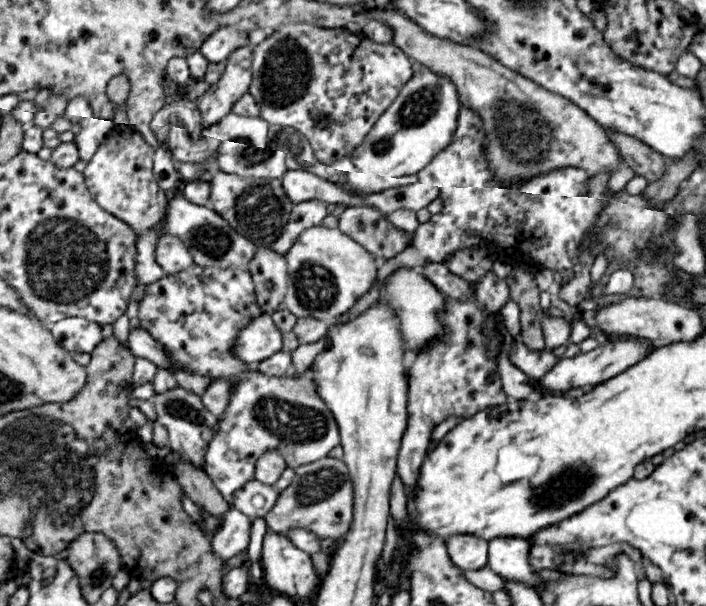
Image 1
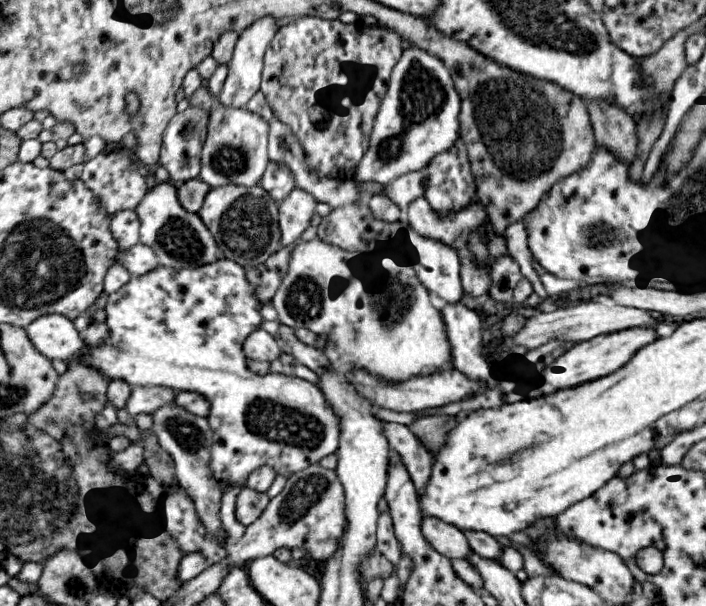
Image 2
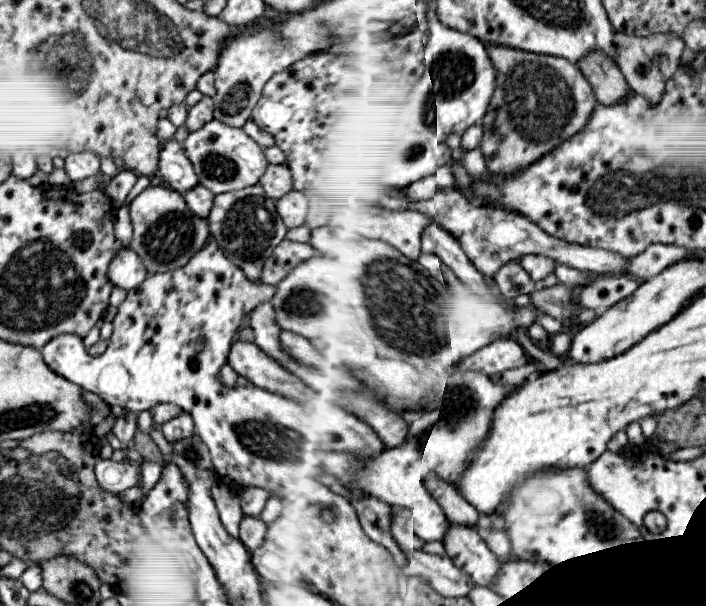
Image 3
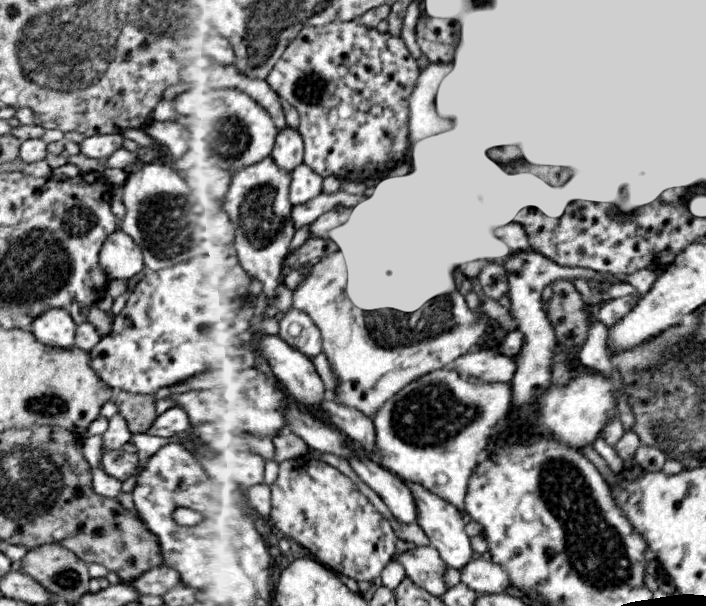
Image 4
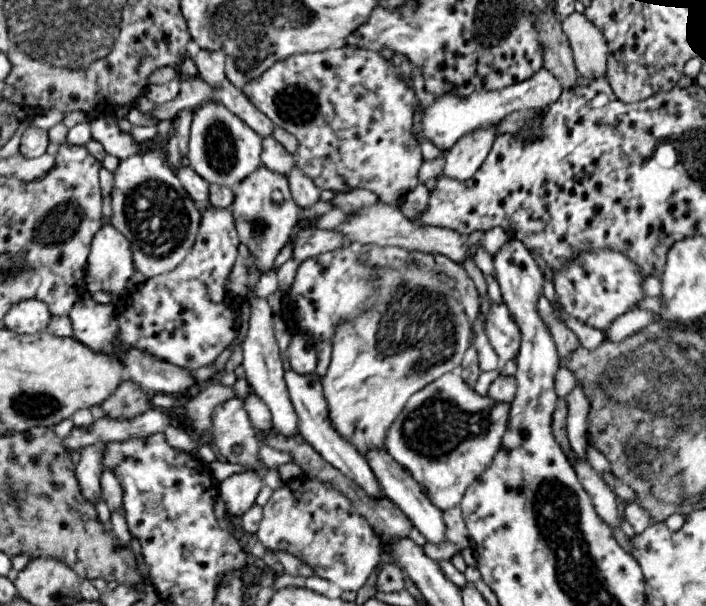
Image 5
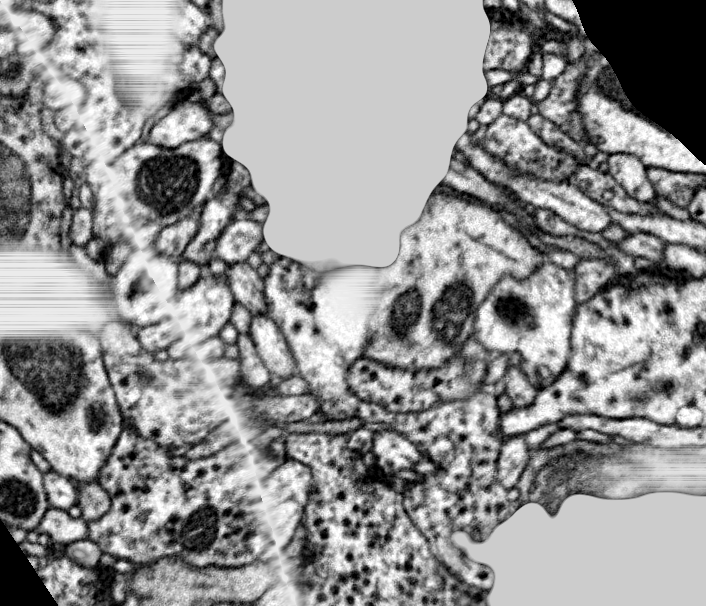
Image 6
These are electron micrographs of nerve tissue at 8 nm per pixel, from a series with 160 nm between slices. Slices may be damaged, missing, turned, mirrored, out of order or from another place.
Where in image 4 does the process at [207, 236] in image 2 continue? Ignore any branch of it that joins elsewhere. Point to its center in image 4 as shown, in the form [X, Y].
[169, 223]

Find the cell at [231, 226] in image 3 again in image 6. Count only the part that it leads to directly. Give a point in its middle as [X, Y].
[202, 309]

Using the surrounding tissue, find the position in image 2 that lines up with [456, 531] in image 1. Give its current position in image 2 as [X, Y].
[453, 530]

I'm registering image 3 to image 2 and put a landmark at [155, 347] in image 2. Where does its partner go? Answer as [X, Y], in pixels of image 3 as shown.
[155, 362]

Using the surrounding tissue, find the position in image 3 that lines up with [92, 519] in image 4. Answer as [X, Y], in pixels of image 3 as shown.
[105, 536]

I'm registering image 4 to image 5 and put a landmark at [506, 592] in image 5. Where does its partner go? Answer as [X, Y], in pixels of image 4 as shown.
[508, 571]

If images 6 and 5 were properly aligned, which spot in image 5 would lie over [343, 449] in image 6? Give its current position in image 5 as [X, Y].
[472, 213]

